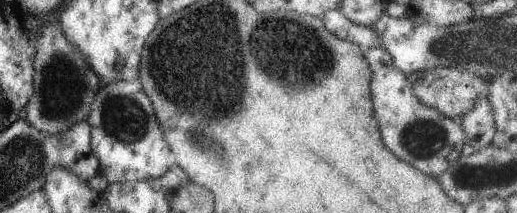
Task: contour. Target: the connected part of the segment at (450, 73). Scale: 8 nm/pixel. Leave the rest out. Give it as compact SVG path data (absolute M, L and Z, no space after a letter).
M434 67L433 69L413 72L407 75L413 93L430 108L435 108L443 115L459 120L469 113L477 103L488 97L489 80L471 73L470 69L461 71L456 67Z

